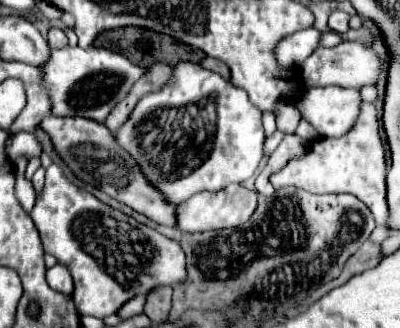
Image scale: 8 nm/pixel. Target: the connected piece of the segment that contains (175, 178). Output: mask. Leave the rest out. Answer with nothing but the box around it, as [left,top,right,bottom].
[114,62,264,204]

